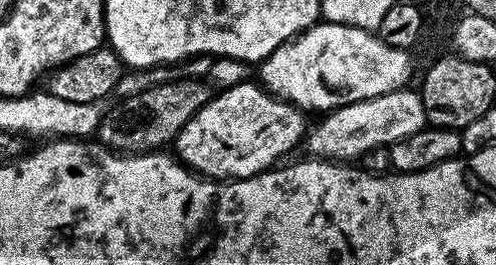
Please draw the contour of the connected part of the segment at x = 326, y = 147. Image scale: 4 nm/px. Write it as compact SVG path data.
M402 88L375 96L371 100L359 100L355 104L330 110L317 127L308 131L303 146L310 155L326 160L357 160L371 150L388 148L393 143L419 132L427 125L425 109L420 93L416 89Z

